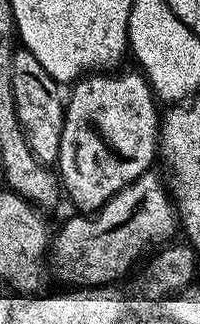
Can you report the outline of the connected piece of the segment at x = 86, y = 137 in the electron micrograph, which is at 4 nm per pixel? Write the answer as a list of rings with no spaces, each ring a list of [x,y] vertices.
[[[137,70],[134,71],[126,71],[123,75],[114,75],[118,73],[90,73],[77,80],[77,82],[69,88],[68,98],[64,103],[66,116],[64,117],[64,125],[62,126],[62,132],[60,133],[60,153],[58,154],[56,171],[60,176],[60,183],[64,188],[65,198],[67,200],[70,198],[71,201],[78,206],[75,208],[77,208],[79,212],[98,212],[100,208],[109,199],[111,199],[111,197],[116,193],[120,193],[120,189],[124,189],[132,181],[136,181],[142,175],[147,174],[147,172],[151,170],[150,162],[152,162],[153,159],[156,159],[156,152],[160,147],[158,141],[158,133],[160,130],[160,110],[158,111],[159,104],[156,102],[156,96],[154,92],[151,91],[150,82],[147,81],[145,75],[139,73]]]

